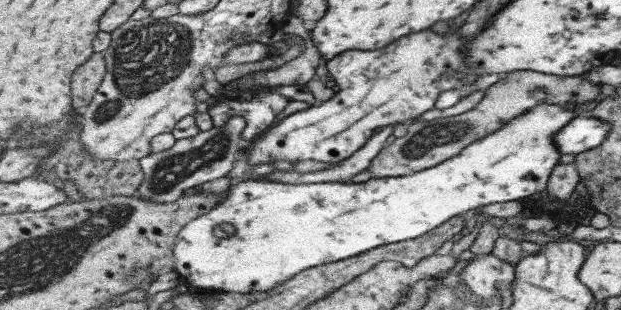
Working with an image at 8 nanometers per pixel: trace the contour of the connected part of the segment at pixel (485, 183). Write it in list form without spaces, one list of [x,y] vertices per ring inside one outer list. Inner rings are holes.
[[[541,103],[535,105],[532,109],[522,113],[515,119],[511,119],[500,129],[492,131],[491,134],[485,135],[482,139],[472,142],[465,147],[458,155],[451,157],[436,166],[428,167],[428,169],[413,173],[407,176],[398,176],[397,178],[371,178],[365,183],[338,182],[338,183],[301,183],[300,185],[283,184],[269,182],[267,180],[256,179],[253,176],[247,176],[245,179],[232,183],[232,189],[225,201],[215,209],[209,211],[201,217],[197,217],[192,222],[189,222],[183,230],[180,237],[177,239],[174,247],[174,255],[177,258],[177,272],[181,276],[181,281],[186,285],[200,290],[201,292],[227,292],[238,294],[253,294],[253,293],[269,293],[273,289],[281,286],[281,283],[288,282],[289,279],[296,278],[303,271],[311,270],[313,267],[324,266],[329,263],[341,262],[349,258],[356,258],[357,255],[366,254],[371,250],[376,250],[382,246],[388,246],[391,243],[400,243],[413,238],[419,238],[421,234],[427,234],[429,230],[436,229],[437,226],[443,225],[449,218],[459,216],[460,214],[469,211],[475,207],[489,205],[489,203],[501,203],[502,201],[513,201],[513,199],[522,199],[533,195],[537,192],[546,190],[549,175],[554,169],[561,154],[554,141],[554,136],[561,130],[569,121],[576,119],[577,111],[572,109],[575,106],[562,106],[561,104]],[[231,223],[237,226],[237,235],[229,236],[227,239],[220,239],[215,235],[215,229],[219,224]]]

